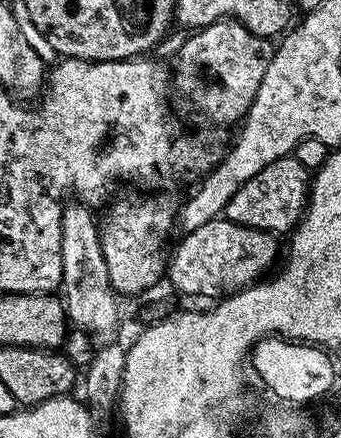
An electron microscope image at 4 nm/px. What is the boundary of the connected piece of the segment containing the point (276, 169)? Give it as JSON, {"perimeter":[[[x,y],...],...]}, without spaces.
{"perimeter":[[[293,157],[272,161],[256,177],[244,181],[240,189],[236,189],[234,196],[228,201],[224,212],[225,218],[245,227],[269,231],[271,233],[293,232],[306,211],[306,204],[310,198],[311,172],[306,170],[300,161]]]}

